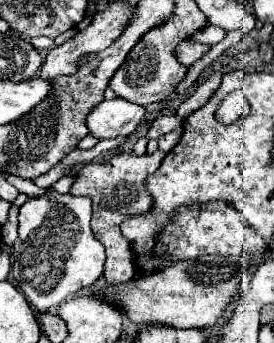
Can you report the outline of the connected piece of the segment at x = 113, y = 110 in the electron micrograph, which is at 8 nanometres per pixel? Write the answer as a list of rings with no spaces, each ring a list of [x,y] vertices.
[[[115,97],[111,101],[101,101],[97,107],[93,107],[87,115],[85,125],[93,137],[113,139],[119,135],[131,135],[137,129],[143,115],[143,107]]]

